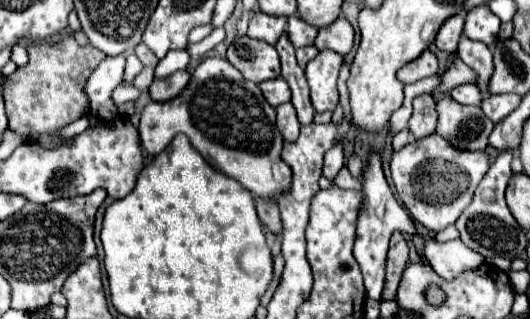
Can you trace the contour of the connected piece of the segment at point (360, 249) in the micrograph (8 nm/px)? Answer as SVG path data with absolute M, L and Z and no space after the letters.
M373 155L369 159L369 167L363 173L363 203L359 211L359 225L357 225L357 239L355 239L355 249L353 255L361 267L363 279L365 279L365 289L367 297L379 301L383 283L385 283L385 261L387 261L387 249L389 249L389 239L393 231L406 229L410 235L416 235L417 230L413 227L413 221L409 219L409 213L397 203L393 191L389 189L385 175L381 171L381 159Z

